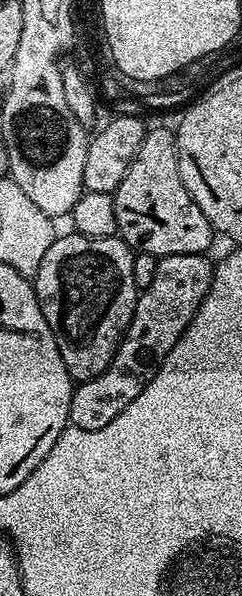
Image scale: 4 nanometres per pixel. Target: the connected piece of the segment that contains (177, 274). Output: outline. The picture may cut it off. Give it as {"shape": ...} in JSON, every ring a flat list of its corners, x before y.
{"shape":[[206,254,164,255,158,260,153,281,148,288,138,292,133,317,119,348,113,353,113,361,109,361,105,373,72,390,70,426,90,431,102,429,121,413,121,409,125,409,125,405,129,405,129,401,140,395,145,385,149,385,169,349,177,345,181,333,185,333,189,321,193,321,201,301,205,301,205,293,209,293,213,263,207,258]]}

